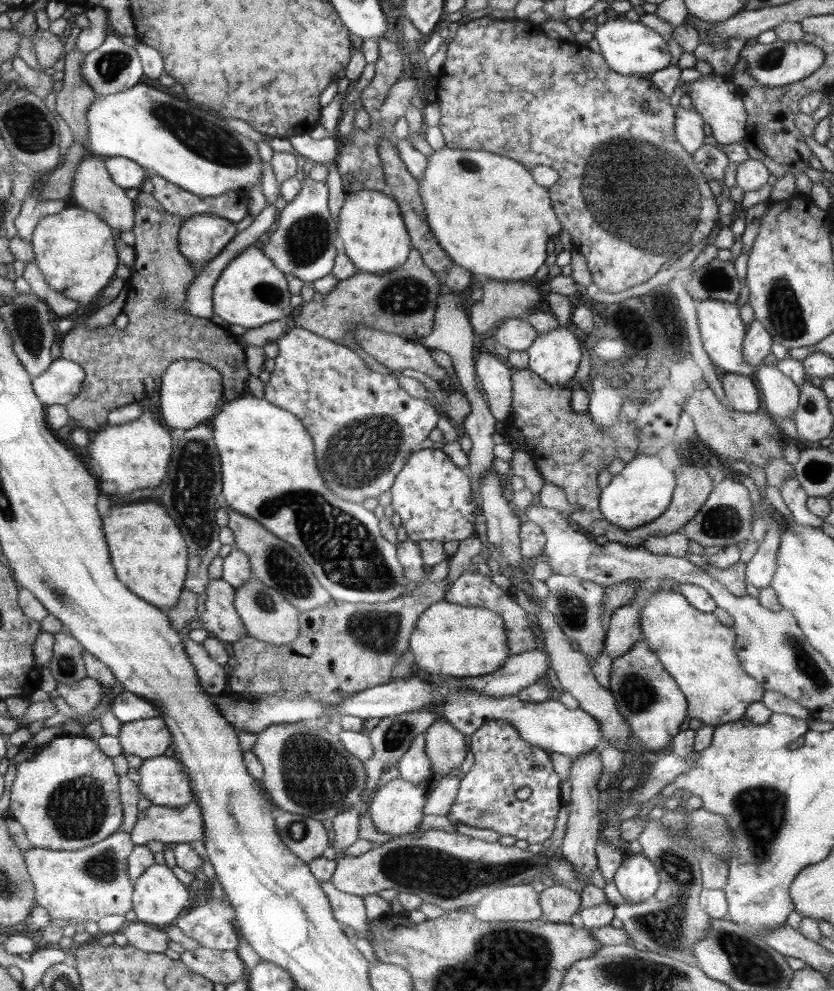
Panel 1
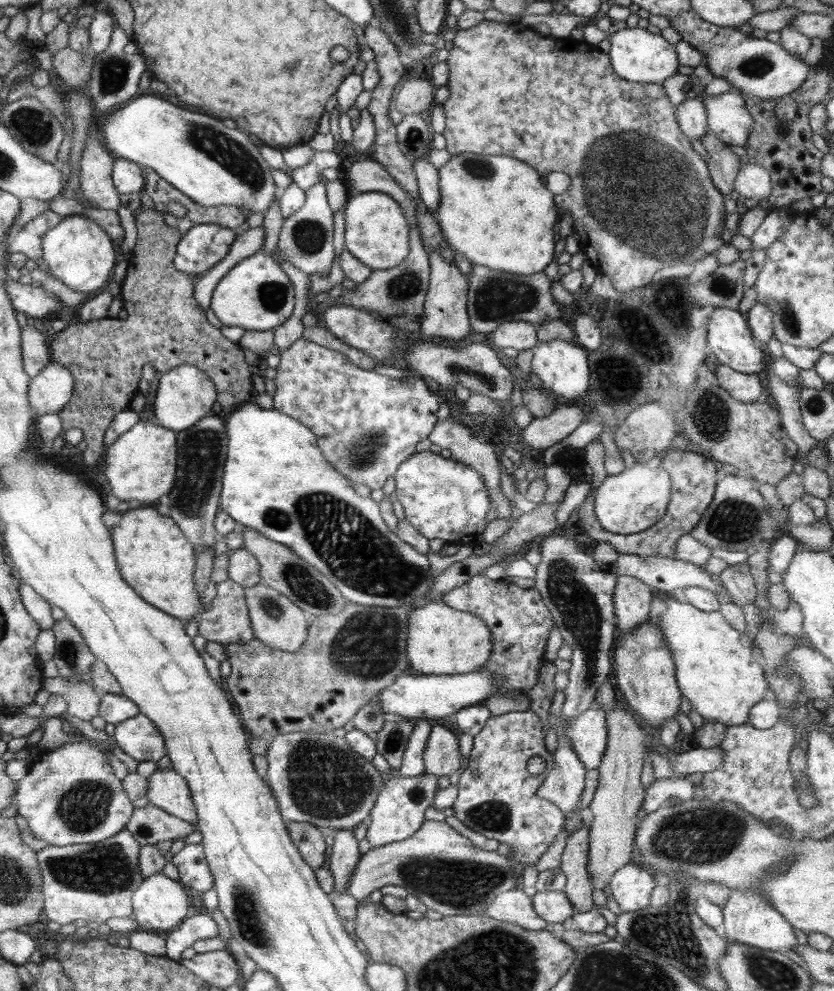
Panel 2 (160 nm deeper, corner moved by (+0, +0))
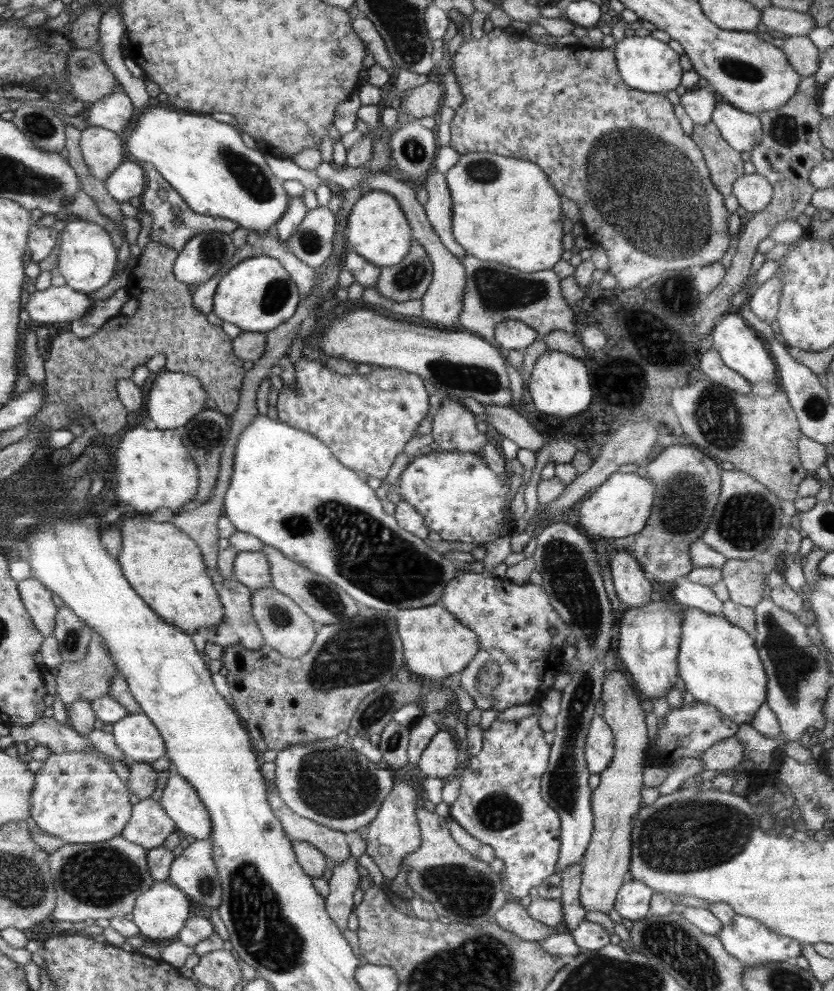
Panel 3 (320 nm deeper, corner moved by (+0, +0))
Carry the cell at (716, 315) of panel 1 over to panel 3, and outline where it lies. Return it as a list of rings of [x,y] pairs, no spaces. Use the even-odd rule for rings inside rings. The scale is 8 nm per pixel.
[[[734,310],[725,313],[713,326],[712,347],[718,354],[725,366],[734,370],[744,377],[750,384],[760,381],[774,384],[776,381],[776,364],[771,352],[764,348],[757,332],[753,327],[746,325],[744,318],[736,314]]]

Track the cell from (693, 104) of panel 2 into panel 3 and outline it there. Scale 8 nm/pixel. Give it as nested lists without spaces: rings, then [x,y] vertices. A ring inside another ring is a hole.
[[[695,87],[692,91],[683,92],[680,104],[694,124],[704,126],[711,121],[718,99],[711,89]]]

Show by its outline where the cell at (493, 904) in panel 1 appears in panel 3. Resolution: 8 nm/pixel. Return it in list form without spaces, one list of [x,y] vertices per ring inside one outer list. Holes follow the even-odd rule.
[[[512,898],[495,912],[494,921],[504,930],[516,934],[528,942],[541,942],[551,934],[549,926],[532,918],[527,909]]]

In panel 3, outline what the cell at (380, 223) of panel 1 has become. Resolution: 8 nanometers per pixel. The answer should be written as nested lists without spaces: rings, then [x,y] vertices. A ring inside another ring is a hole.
[[[367,191],[352,207],[347,218],[345,240],[349,248],[373,265],[394,266],[409,253],[411,228],[398,201],[386,191]]]

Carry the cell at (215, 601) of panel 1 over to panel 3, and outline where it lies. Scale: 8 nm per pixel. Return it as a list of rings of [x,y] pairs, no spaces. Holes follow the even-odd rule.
[[[235,578],[224,579],[217,591],[224,616],[220,625],[206,629],[206,640],[224,648],[240,645],[258,650],[265,642],[252,612],[251,589]]]

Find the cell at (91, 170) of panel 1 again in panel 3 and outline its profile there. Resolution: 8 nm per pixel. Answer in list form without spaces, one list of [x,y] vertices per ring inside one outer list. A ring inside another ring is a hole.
[[[101,126],[81,130],[80,147],[89,173],[103,183],[126,159],[119,134]]]

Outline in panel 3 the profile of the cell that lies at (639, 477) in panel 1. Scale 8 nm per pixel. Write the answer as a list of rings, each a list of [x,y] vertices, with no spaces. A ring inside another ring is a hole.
[[[613,472],[604,484],[590,492],[580,504],[580,524],[589,538],[604,537],[606,540],[624,538],[640,532],[652,514],[656,487],[652,480],[638,473]]]

